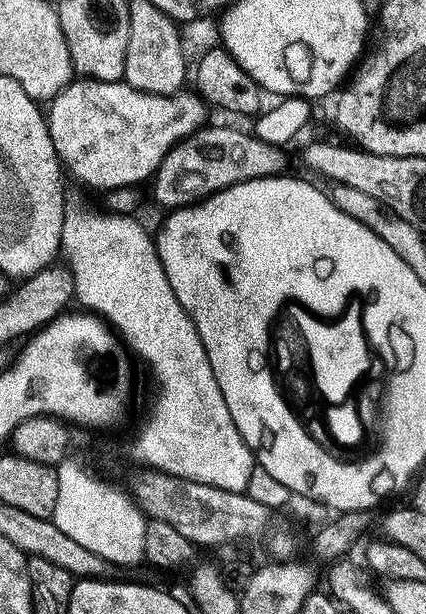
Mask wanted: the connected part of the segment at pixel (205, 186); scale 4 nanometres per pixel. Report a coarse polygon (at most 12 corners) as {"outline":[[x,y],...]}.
{"outline":[[208,126],[167,155],[168,209],[288,171],[286,151]]}

